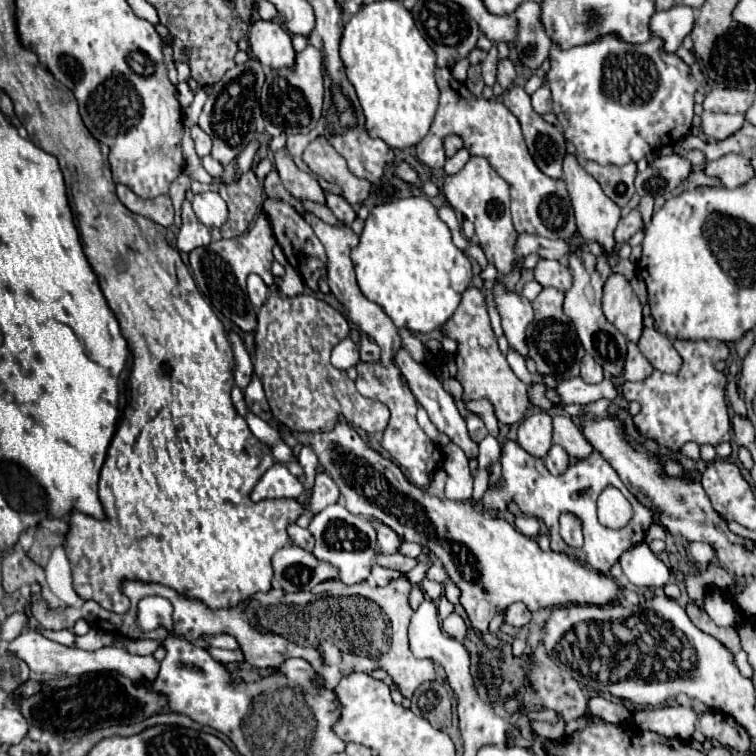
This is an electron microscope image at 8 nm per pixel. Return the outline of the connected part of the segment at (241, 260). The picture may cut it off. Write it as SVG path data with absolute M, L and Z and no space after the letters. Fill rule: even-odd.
M264 214L256 220L256 224L250 228L250 232L236 236L236 238L222 238L208 246L200 246L190 252L190 268L192 276L200 288L200 292L210 300L210 304L222 312L226 318L230 318L240 330L254 332L256 330L256 308L252 302L248 302L246 296L246 278L248 274L256 272L258 276L270 286L274 284L272 276L272 246L276 238L272 238L272 228L268 226L268 218ZM264 268L264 270L262 270Z

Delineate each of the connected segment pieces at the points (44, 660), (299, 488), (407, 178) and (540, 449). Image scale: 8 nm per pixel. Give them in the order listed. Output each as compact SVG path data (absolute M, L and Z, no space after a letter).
M26 630L22 632L16 640L12 640L10 648L18 658L22 658L34 674L46 674L46 676L60 676L60 674L84 674L84 672L100 672L100 670L114 670L120 672L122 676L134 680L134 682L146 682L152 684L156 680L156 674L160 670L160 662L150 654L150 656L138 656L130 654L122 646L104 646L98 650L82 650L74 646L64 646L58 644L46 636L42 636L38 630Z
M274 464L256 484L252 492L252 500L258 502L262 498L298 498L304 492L302 482L288 472L284 464Z
M402 162L402 164L398 166L396 176L400 176L400 178L402 178L404 182L408 182L408 184L414 184L416 188L422 188L422 180L420 180L420 176L418 176L406 162Z
M536 412L528 416L518 428L518 444L536 458L544 458L552 446L552 416Z

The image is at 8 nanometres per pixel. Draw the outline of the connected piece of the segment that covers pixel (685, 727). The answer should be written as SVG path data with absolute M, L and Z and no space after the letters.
M662 706L646 708L632 714L630 724L638 730L650 730L666 738L688 740L694 732L696 712L686 706Z

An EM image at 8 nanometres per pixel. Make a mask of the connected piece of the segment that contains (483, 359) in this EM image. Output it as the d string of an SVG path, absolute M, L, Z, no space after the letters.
M468 288L462 294L462 302L454 316L442 326L444 336L458 340L456 362L458 362L458 382L464 388L462 400L488 400L494 406L494 414L502 424L516 424L520 422L531 406L527 392L531 384L525 384L516 377L512 368L508 366L506 356L500 352L496 336L490 326L484 294L478 288Z

